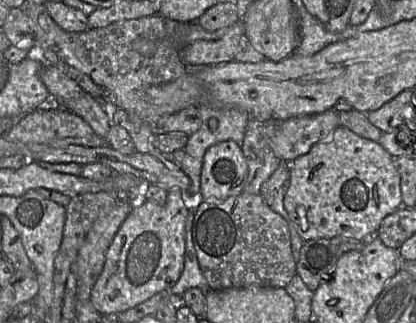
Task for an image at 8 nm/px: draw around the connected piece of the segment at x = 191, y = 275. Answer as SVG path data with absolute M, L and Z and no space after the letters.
M188 210L186 221L186 249L185 249L185 264L179 280L168 289L175 295L182 296L186 290L198 287L204 292L208 292L210 287L204 277L197 257L197 252L193 243L193 221L195 213L193 210Z

